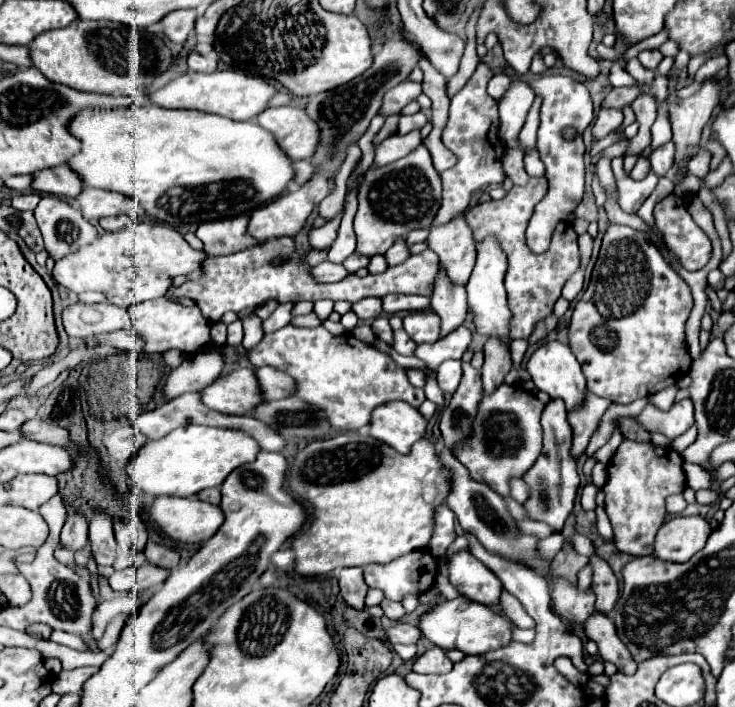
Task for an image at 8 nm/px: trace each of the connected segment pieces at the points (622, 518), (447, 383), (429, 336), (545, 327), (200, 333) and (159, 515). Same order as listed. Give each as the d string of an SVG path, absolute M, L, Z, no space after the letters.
M623 440L611 462L607 464L605 512L611 520L615 546L633 556L649 556L659 526L665 520L665 498L681 494L687 488L683 458L671 446L661 448L651 442Z
M447 360L443 362L439 368L437 368L437 382L439 382L439 388L445 392L445 394L453 394L461 382L461 362L459 360Z
M409 312L403 328L415 344L433 344L439 338L439 316L435 312Z
M551 314L551 318L547 318L547 322L539 322L539 326L535 328L535 334L531 334L531 338L529 338L529 344L541 342L555 326L557 326L557 318Z
M161 296L161 298L133 304L129 312L131 312L133 326L139 330L139 334L143 334L145 352L149 354L153 352L161 354L171 348L177 348L181 352L193 352L193 350L205 350L207 346L211 346L211 338L209 338L211 324L203 318L197 306L183 306L179 302L169 300L167 296Z
M159 496L149 518L167 534L171 540L185 544L199 544L215 534L223 524L223 514L219 506L191 500L191 498L167 498Z

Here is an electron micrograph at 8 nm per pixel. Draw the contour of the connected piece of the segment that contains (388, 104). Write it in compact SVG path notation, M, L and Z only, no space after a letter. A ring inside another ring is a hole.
M401 82L399 86L395 86L393 90L389 90L383 98L383 106L381 106L381 114L383 116L391 116L397 114L403 106L407 106L409 102L417 100L417 96L423 92L419 82Z

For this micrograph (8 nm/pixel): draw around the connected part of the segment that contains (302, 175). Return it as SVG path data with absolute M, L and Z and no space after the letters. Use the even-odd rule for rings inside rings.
M309 160L293 162L293 170L295 170L295 178L293 178L293 184L295 184L295 186L305 184L305 182L313 176L313 172L315 172L315 168L311 166L311 162L309 162Z

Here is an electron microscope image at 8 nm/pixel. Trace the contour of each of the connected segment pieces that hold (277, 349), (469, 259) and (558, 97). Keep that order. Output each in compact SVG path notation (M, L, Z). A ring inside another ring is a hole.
M287 324L273 334L265 334L257 346L247 350L253 368L273 366L295 382L295 396L321 412L339 432L355 432L367 426L371 410L383 402L403 400L419 408L425 400L423 390L409 384L405 370L399 368L387 354L357 340L353 334L333 336L323 326L301 328Z
M463 216L445 226L433 226L425 242L439 256L447 278L457 286L465 286L475 266L475 244Z
M559 74L539 76L539 78L531 80L529 86L535 90L535 94L543 96L541 124L539 124L539 132L537 132L537 150L539 150L541 160L545 164L545 178L549 180L549 192L535 206L533 216L529 220L529 226L525 230L525 240L527 240L527 246L531 248L533 254L543 254L551 242L551 236L553 236L553 230L557 228L557 224L567 222L583 198L585 144L583 144L581 132L593 120L593 102L591 102L587 88L571 76L559 76ZM567 126L573 126L579 134L571 142L561 136L561 130Z

